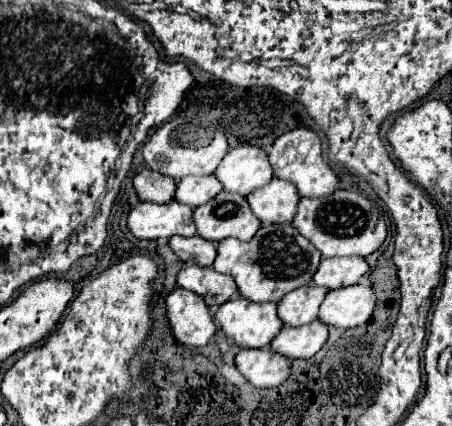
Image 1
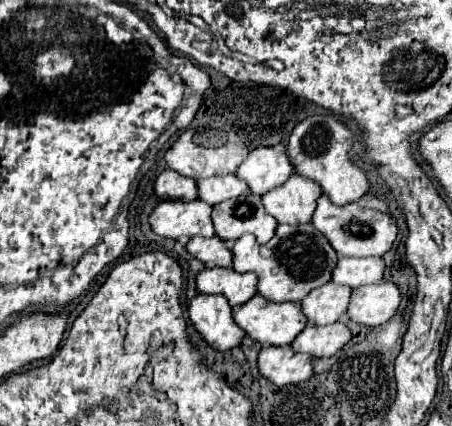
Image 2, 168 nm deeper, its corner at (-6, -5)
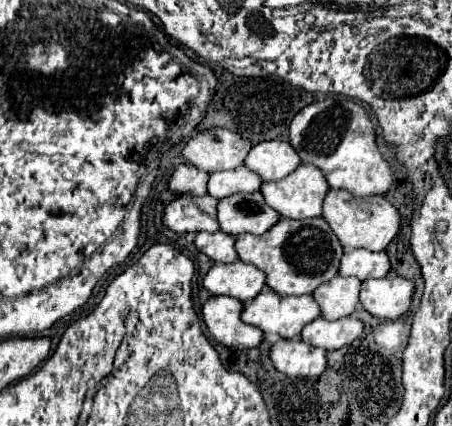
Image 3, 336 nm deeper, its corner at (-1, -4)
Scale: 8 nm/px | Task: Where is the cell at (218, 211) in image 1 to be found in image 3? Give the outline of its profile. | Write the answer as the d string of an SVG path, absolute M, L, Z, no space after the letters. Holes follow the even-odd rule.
M259 191L237 193L219 201L220 230L229 235L267 233L277 221L279 213L273 211Z

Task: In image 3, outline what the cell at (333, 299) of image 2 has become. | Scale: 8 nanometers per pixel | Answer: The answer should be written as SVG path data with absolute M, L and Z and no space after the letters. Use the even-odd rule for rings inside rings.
M333 277L329 283L323 283L313 293L315 301L321 307L321 317L341 319L351 315L359 305L361 281L353 277Z

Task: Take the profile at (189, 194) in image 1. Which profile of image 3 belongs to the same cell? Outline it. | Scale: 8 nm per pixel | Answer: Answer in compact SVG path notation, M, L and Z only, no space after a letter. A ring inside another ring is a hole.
M245 165L237 167L237 169L231 169L231 171L215 171L209 175L209 195L217 197L217 199L223 199L223 197L229 197L229 195L235 195L235 193L253 193L253 191L259 191L261 187L261 177L253 171L249 171Z

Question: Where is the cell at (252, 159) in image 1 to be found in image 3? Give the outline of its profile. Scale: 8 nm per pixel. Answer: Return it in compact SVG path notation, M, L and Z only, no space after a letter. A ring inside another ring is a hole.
M279 139L253 145L249 157L245 159L245 165L257 175L261 175L263 181L283 179L291 171L295 171L299 163L301 159L293 151L293 147L287 141L279 141Z

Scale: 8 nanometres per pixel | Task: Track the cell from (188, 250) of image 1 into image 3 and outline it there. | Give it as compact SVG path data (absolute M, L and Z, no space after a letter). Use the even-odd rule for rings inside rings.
M201 231L201 233L197 233L195 247L217 263L233 263L239 259L239 255L235 251L235 237L227 235L223 231L217 231L217 233Z

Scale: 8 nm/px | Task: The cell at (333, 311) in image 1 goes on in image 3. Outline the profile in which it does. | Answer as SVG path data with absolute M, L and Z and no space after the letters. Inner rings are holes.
M399 275L367 279L361 285L361 305L379 319L399 319L409 311L415 283Z

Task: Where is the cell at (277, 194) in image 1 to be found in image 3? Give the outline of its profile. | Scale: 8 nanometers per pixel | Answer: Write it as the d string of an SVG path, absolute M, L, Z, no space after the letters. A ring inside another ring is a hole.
M301 163L291 175L261 185L261 193L269 207L281 217L309 219L321 215L323 199L329 191L325 175L307 163Z

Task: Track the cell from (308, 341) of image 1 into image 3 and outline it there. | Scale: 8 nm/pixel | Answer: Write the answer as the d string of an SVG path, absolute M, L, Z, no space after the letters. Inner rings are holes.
M319 317L303 329L301 339L309 345L333 351L343 345L351 345L355 339L359 339L363 327L363 321L359 321L357 317L345 317L337 321L327 321Z

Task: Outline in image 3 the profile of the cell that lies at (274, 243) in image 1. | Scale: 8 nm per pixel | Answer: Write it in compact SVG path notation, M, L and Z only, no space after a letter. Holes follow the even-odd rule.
M323 217L303 221L279 219L265 235L239 235L235 249L241 261L259 267L267 275L267 285L279 295L313 293L319 285L339 275L339 261L343 255L337 235L333 235Z

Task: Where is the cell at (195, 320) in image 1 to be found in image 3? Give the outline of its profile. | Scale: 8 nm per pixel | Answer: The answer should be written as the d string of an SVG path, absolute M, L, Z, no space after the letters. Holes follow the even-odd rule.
M211 297L203 305L203 319L211 335L231 349L255 349L263 341L261 329L241 321L243 303L233 297Z

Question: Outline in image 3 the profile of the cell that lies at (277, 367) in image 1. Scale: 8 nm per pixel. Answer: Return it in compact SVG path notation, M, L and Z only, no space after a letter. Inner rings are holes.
M281 339L271 347L273 365L287 377L319 377L327 369L325 349L301 339Z

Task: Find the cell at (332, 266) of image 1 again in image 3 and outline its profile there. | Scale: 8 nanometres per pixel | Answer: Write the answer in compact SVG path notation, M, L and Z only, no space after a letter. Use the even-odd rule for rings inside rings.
M349 249L341 259L341 275L357 277L361 281L373 277L385 277L391 269L389 257L385 251L365 251L365 249Z

